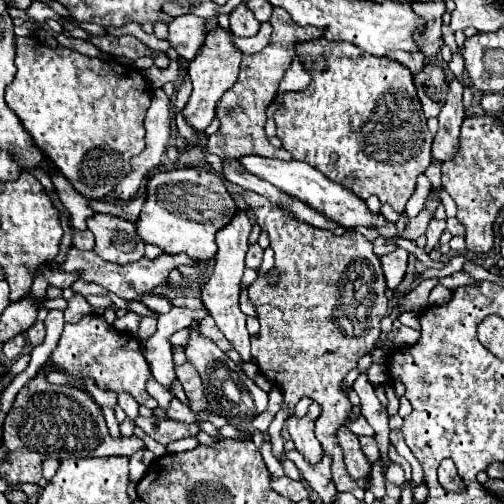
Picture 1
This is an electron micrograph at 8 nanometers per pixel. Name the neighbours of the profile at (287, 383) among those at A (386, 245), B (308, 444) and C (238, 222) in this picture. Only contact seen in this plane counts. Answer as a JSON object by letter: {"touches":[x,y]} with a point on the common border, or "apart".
{"A":{"touches":[374,251]},"B":{"touches":[320,405]},"C":{"touches":[250,349]}}

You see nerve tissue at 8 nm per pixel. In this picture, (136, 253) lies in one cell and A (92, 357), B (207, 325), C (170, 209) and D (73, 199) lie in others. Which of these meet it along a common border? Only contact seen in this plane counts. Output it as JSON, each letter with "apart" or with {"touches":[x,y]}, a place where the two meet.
{"A":"apart","B":"apart","C":{"touches":[137,234]},"D":{"touches":[87,220]}}

